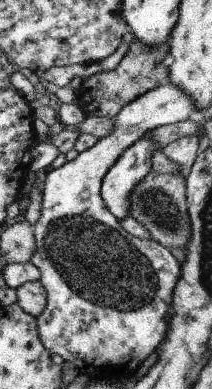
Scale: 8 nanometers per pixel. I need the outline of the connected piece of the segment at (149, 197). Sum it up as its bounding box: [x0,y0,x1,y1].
[130,170,190,250]

